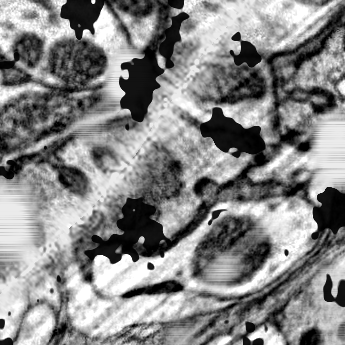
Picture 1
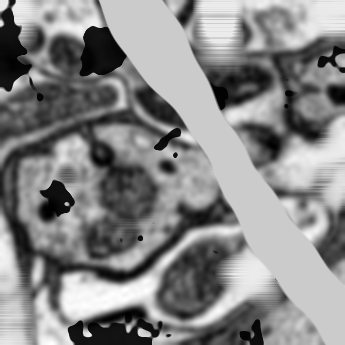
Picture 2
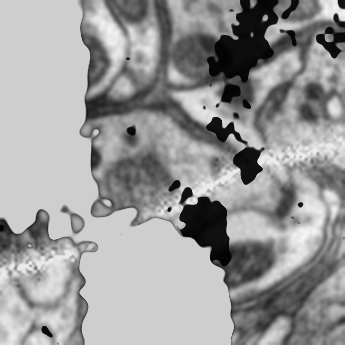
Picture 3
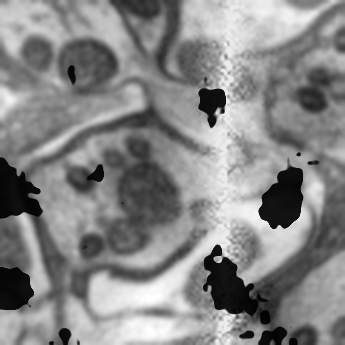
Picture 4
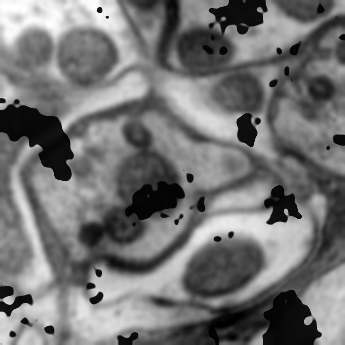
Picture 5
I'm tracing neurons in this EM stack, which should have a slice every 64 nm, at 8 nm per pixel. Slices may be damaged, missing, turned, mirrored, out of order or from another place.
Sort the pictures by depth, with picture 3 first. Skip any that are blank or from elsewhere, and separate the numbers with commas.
3, 5, 4, 1, 2

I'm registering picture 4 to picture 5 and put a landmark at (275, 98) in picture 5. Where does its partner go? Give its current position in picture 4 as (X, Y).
(273, 86)

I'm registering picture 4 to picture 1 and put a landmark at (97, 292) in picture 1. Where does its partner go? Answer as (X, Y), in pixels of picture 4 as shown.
(90, 315)

